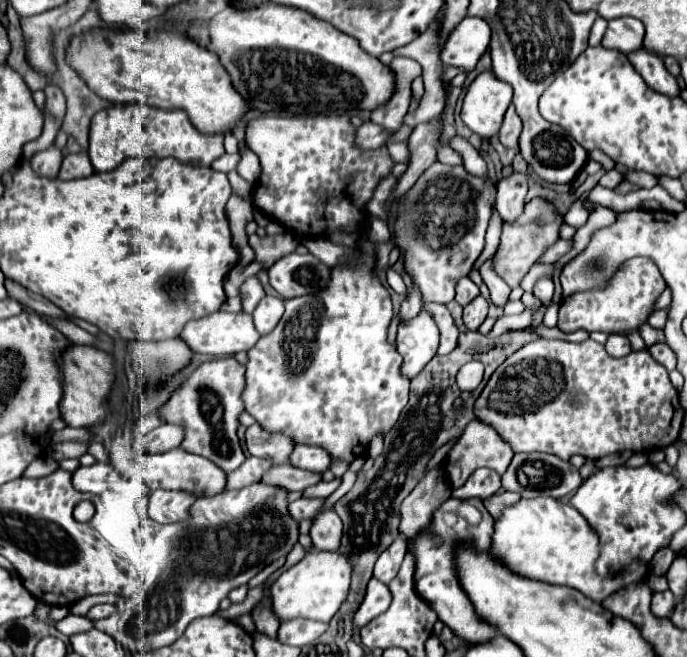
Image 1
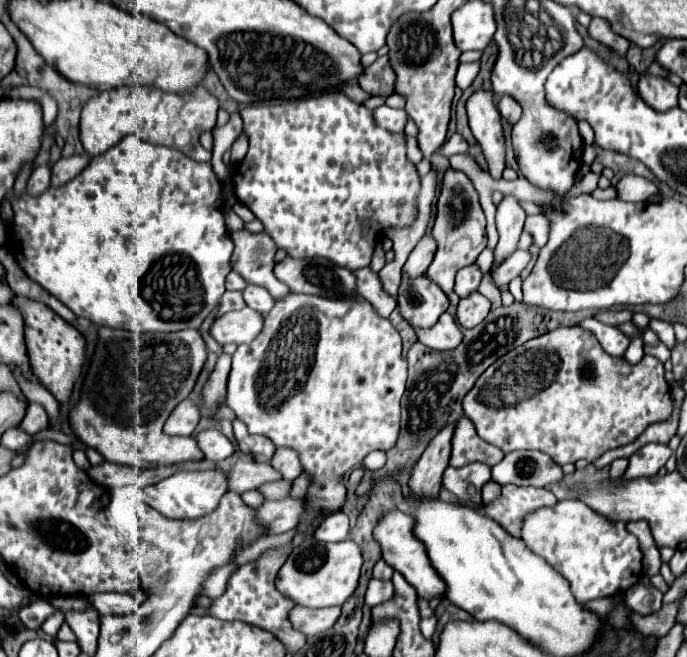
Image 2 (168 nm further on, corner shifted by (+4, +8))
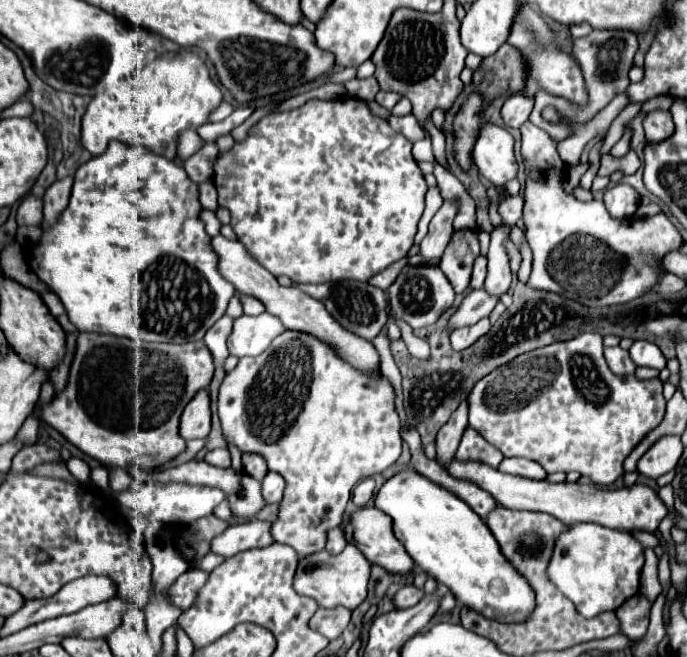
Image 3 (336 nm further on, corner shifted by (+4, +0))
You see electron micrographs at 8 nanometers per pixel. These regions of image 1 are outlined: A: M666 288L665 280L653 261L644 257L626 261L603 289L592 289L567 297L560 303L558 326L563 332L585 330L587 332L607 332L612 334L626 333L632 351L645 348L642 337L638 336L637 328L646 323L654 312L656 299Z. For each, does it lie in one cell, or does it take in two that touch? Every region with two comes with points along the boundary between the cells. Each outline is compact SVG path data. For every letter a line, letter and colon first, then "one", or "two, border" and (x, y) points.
A: one

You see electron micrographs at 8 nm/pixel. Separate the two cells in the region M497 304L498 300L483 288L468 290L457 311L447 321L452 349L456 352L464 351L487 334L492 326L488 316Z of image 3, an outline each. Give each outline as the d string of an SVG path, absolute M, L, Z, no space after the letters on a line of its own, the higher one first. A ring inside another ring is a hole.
M483 288L468 290L457 311L449 317L447 331L469 327L483 318L488 318L497 304L498 300L487 294Z
M483 318L469 327L455 329L448 338L452 349L456 352L464 351L487 334L491 330L491 326L490 319Z

